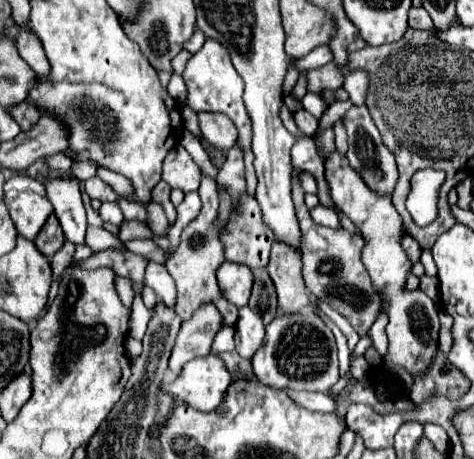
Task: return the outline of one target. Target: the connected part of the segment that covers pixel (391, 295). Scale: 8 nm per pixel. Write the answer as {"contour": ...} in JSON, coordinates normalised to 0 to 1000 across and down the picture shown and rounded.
{"contour":[[[700,333],[700,338],[688,346],[688,390],[692,390],[692,399],[696,399],[696,420],[700,420],[705,442],[722,455],[722,464],[726,464],[734,477],[743,477],[743,481],[759,495],[764,516],[772,521],[772,538],[768,538],[768,551],[764,551],[764,569],[768,569],[772,586],[781,590],[785,617],[789,617],[793,625],[806,630],[810,660],[819,660],[819,695],[823,695],[823,699],[819,699],[819,708],[814,708],[814,725],[819,725],[819,747],[823,747],[823,752],[819,752],[819,773],[814,773],[814,782],[810,782],[810,791],[814,791],[814,795],[844,795],[844,800],[852,800],[869,821],[895,817],[895,813],[907,804],[907,795],[911,795],[911,786],[916,786],[916,778],[920,778],[920,769],[924,769],[928,695],[924,695],[924,669],[920,669],[920,660],[916,660],[895,634],[886,634],[886,630],[882,630],[882,634],[869,634],[869,638],[852,634],[857,599],[865,595],[869,573],[861,569],[852,542],[844,538],[844,521],[848,521],[848,512],[852,512],[852,508],[844,508],[844,499],[848,499],[848,477],[844,477],[844,468],[835,464],[835,455],[831,455],[831,447],[827,447],[827,438],[823,438],[819,429],[802,429],[802,425],[785,420],[785,416],[768,403],[764,386],[734,359],[734,346],[730,346],[730,342],[717,342],[713,333]]]}

